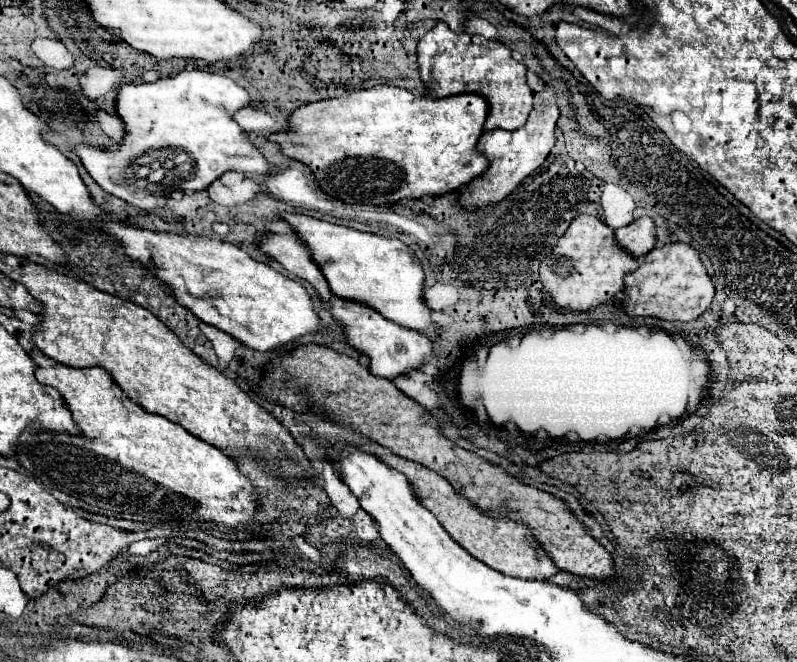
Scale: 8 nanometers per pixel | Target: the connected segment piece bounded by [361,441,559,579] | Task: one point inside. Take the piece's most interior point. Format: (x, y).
(506, 546)

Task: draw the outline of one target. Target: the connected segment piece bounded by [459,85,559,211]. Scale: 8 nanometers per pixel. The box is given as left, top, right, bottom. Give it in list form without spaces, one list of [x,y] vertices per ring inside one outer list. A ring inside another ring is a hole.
[[[545,85],[543,93],[535,93],[531,115],[521,129],[517,131],[493,129],[481,135],[477,149],[487,157],[489,167],[483,175],[467,183],[467,187],[461,191],[459,195],[461,207],[465,207],[467,211],[477,211],[503,201],[529,173],[533,173],[547,159],[549,151],[555,145],[555,123],[559,119],[559,107],[555,95],[557,95],[555,89],[549,85]]]

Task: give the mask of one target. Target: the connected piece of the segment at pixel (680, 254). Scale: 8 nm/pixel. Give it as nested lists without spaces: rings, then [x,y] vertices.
[[[667,243],[647,253],[635,273],[625,277],[625,313],[631,317],[657,317],[665,321],[693,321],[713,301],[715,287],[697,255],[687,243]]]

